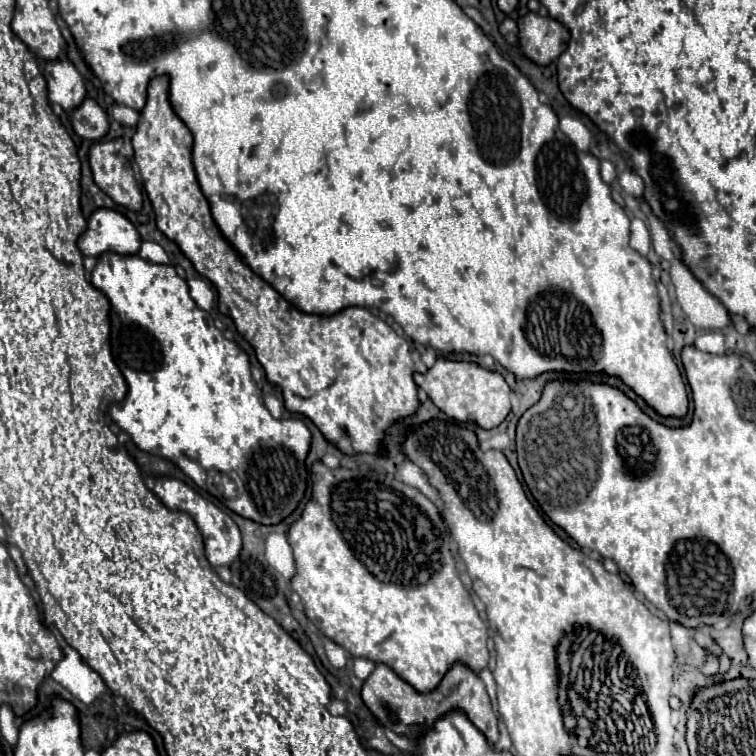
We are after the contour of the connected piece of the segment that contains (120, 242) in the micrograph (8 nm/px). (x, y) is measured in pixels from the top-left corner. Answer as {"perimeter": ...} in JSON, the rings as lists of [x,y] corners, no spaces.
{"perimeter":[[[98,208],[90,214],[86,230],[78,236],[78,248],[82,250],[84,256],[100,256],[104,250],[116,250],[118,254],[136,254],[140,248],[140,234],[132,226],[132,222],[110,208]]]}

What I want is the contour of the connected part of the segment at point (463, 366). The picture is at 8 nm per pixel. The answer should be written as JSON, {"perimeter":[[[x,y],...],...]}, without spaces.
{"perimeter":[[[438,358],[425,374],[415,373],[416,386],[424,388],[430,400],[446,412],[446,416],[458,422],[478,422],[482,428],[498,426],[510,412],[510,386],[502,374],[486,370],[476,362],[458,362],[448,358]]]}

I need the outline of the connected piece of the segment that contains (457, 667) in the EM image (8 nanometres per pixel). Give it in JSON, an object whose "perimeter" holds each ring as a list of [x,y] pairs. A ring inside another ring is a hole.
{"perimeter":[[[462,662],[452,664],[450,670],[444,674],[442,682],[426,694],[416,694],[416,690],[408,682],[404,682],[392,668],[388,668],[386,664],[376,664],[374,672],[366,678],[366,682],[362,686],[362,700],[382,726],[394,730],[396,734],[408,736],[412,740],[418,738],[424,730],[428,730],[432,720],[440,718],[442,714],[446,714],[454,708],[460,708],[466,712],[466,716],[472,720],[472,724],[484,732],[484,736],[492,744],[498,742],[498,718],[492,712],[492,704],[490,704],[486,686],[480,680],[480,676]]]}

